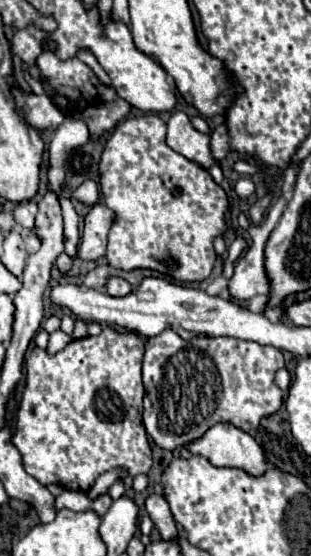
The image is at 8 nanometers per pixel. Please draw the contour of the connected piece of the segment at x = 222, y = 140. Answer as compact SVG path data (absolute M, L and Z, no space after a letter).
M220 124L214 128L212 136L210 136L210 152L212 152L212 158L214 160L224 160L226 158L226 150L230 150L230 144L228 144L228 132L226 132L226 126Z

